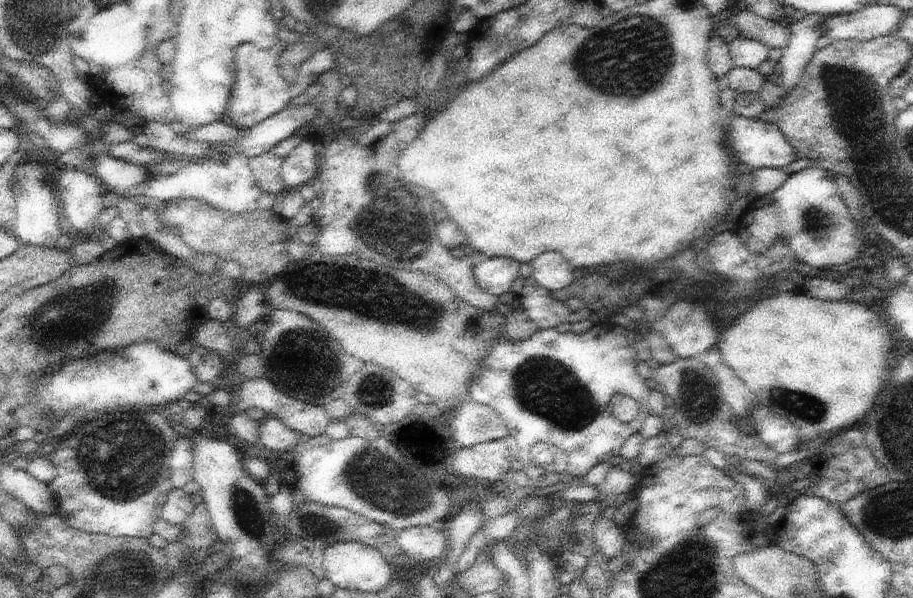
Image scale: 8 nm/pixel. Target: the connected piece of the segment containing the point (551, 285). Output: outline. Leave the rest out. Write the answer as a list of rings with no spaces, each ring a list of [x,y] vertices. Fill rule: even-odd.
[[[543,252],[531,262],[531,276],[541,287],[549,291],[566,288],[574,282],[575,268],[558,252]]]

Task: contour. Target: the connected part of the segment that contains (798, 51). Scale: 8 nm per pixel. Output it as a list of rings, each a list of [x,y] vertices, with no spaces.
[[[808,14],[801,20],[788,24],[791,38],[789,46],[783,49],[783,55],[779,59],[780,74],[776,75],[776,78],[782,81],[782,88],[778,90],[776,86],[772,86],[772,90],[759,92],[766,108],[776,106],[782,98],[786,98],[786,94],[796,90],[804,74],[805,66],[818,50],[816,46],[818,39],[824,35],[820,22],[824,22],[826,18],[832,18],[832,16]]]

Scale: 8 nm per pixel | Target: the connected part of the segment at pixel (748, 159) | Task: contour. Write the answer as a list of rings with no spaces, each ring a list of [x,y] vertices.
[[[733,114],[729,117],[726,131],[730,138],[733,154],[739,158],[741,167],[744,169],[754,172],[760,168],[772,167],[782,168],[786,171],[786,166],[790,166],[798,159],[796,150],[792,148],[784,133],[774,123]]]

